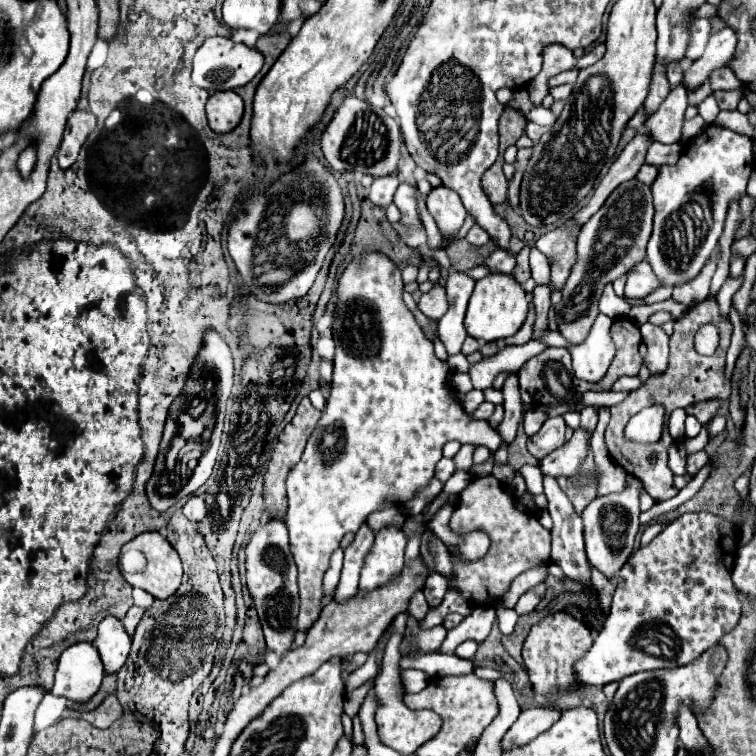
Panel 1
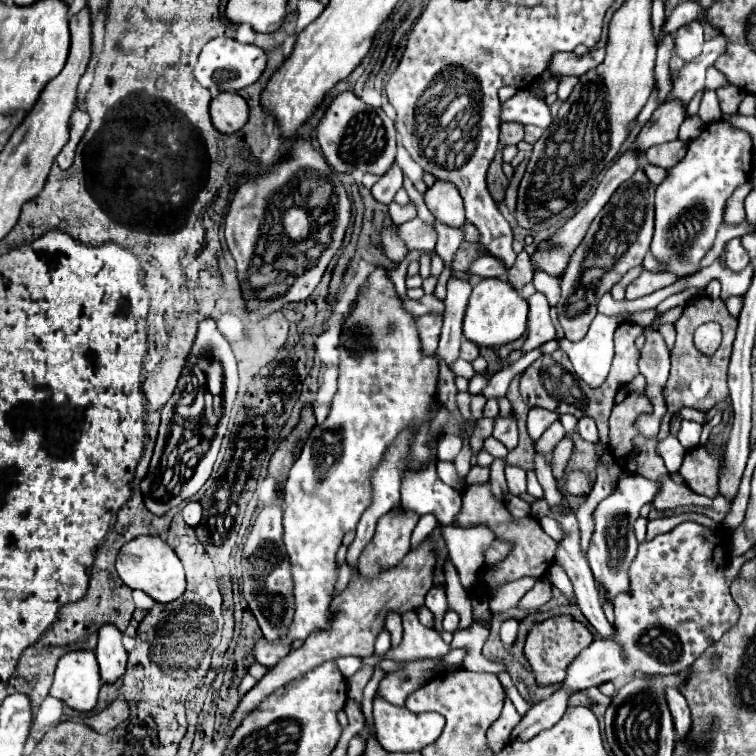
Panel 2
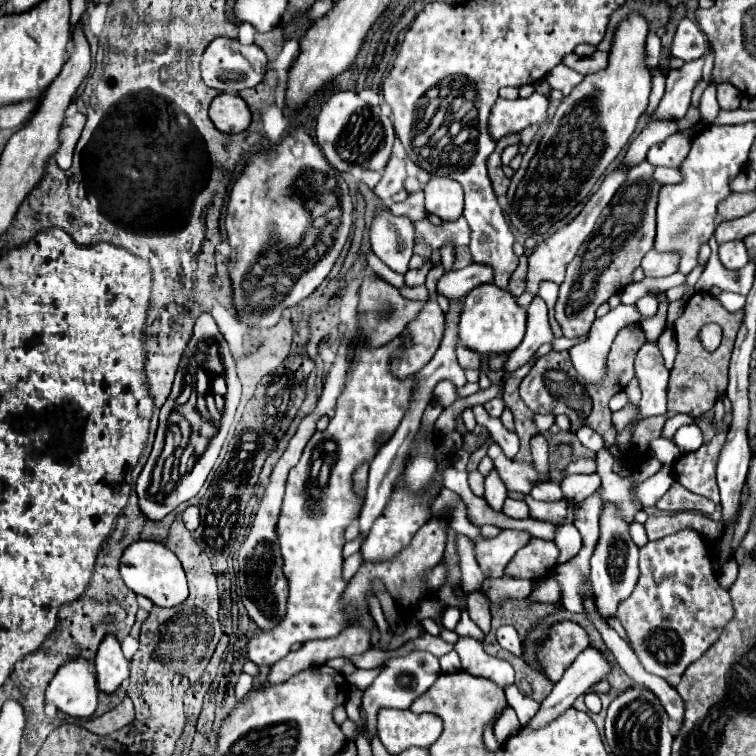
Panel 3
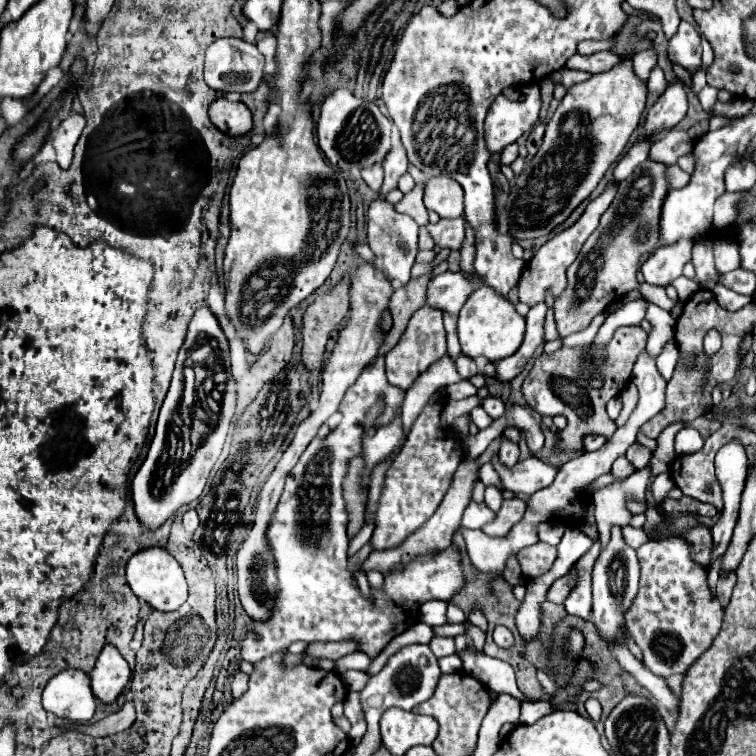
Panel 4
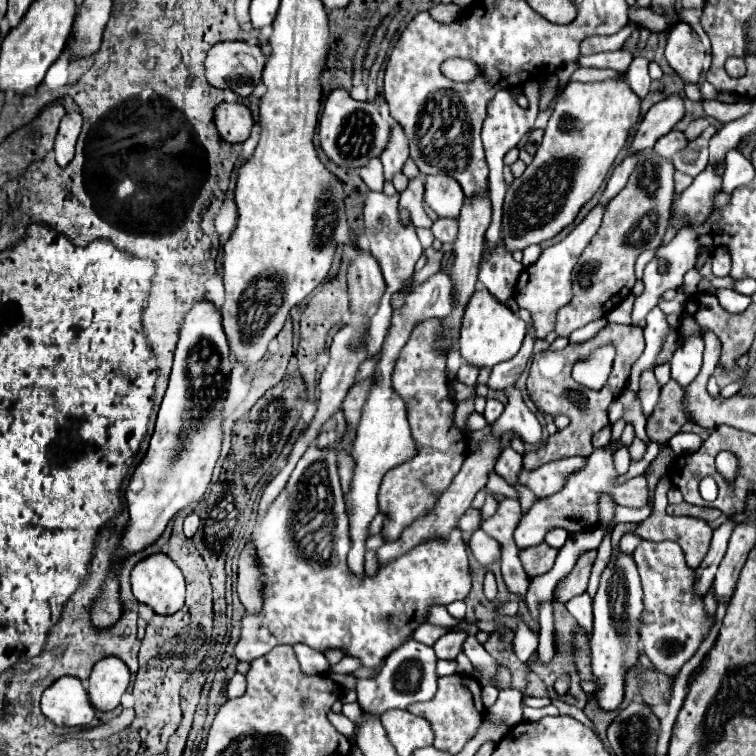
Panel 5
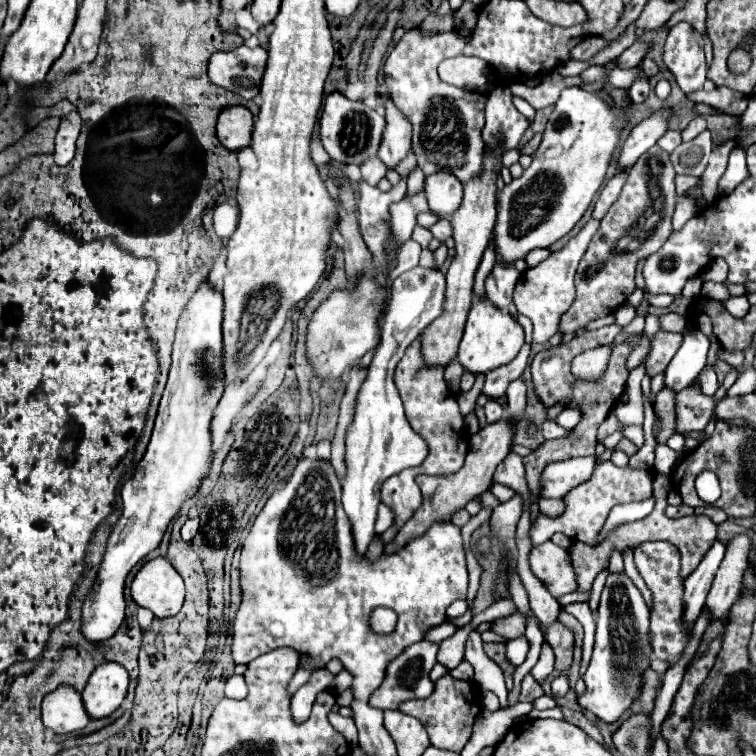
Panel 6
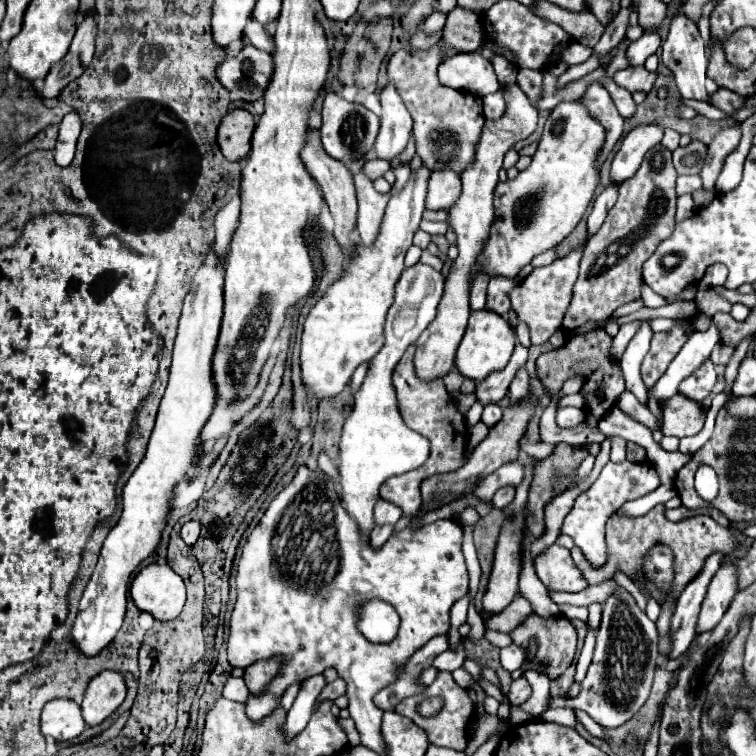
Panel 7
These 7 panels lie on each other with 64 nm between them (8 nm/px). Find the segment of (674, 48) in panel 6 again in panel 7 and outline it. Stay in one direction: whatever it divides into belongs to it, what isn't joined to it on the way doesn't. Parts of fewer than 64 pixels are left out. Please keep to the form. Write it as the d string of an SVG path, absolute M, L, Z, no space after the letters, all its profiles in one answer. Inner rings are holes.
M676 2L676 8L674 8L672 22L670 22L670 34L668 34L666 42L662 44L662 62L666 64L668 70L672 70L682 98L694 98L694 100L702 100L702 102L710 104L710 96L704 88L706 64L708 64L706 46L704 46L704 40L696 28L696 24L682 12L682 2Z

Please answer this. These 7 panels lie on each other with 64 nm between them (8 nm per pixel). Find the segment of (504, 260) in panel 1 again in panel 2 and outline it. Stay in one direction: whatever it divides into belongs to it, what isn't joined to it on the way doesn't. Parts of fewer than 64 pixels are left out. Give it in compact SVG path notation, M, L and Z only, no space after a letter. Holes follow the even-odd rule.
M480 256L478 260L472 262L472 266L466 270L466 276L462 276L462 280L470 282L472 278L502 278L506 276L506 268L504 264L500 264L500 260L492 260L492 256Z

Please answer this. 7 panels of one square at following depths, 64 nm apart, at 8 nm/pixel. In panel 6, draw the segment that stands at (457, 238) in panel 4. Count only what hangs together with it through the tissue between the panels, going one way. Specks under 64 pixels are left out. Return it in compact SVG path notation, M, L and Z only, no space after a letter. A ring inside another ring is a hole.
M438 220L434 226L430 226L428 228L430 232L432 232L432 236L436 238L436 240L440 240L440 242L444 242L446 238L450 238L452 236L452 228L450 228L450 222L448 220Z

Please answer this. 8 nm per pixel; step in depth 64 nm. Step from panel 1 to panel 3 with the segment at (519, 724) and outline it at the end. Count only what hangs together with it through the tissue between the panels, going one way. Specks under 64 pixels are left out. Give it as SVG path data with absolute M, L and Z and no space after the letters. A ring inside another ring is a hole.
M682 530L678 534L648 542L640 548L640 580L632 596L624 600L624 604L620 604L616 616L626 628L636 656L650 674L662 678L668 678L672 674L682 676L684 670L716 642L716 636L720 636L724 624L728 624L728 620L732 618L730 594L720 588L716 574L712 572L712 560L714 552L708 550L696 530ZM586 648L564 672L562 680L554 684L554 690L542 702L538 714L526 726L540 728L544 724L550 724L556 716L560 716L560 712L568 710L580 694L586 694L598 680L606 678L610 670L612 664L602 652L598 652L596 648Z

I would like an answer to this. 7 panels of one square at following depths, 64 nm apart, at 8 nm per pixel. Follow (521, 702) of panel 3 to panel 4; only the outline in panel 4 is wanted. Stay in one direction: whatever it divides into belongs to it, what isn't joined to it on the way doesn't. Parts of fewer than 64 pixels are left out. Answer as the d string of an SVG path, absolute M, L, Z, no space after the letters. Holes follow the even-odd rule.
M522 702L522 710L520 710L520 722L522 724L534 724L536 720L540 720L542 716L546 716L554 712L554 708L550 706L550 702L536 702L536 704L530 704L530 702Z

